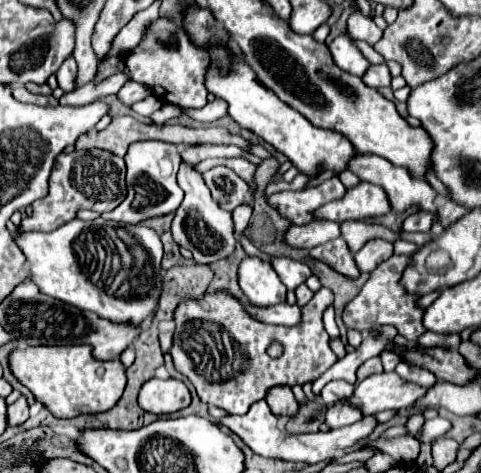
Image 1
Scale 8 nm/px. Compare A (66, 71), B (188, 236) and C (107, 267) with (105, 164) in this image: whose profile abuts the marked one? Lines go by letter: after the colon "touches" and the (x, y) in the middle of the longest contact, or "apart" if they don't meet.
A: apart
B: apart
C: touches (43, 231)

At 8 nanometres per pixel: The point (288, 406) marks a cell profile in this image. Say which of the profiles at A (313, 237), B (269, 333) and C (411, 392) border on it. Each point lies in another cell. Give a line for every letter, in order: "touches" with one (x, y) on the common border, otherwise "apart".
A: apart
B: touches (276, 386)
C: apart

